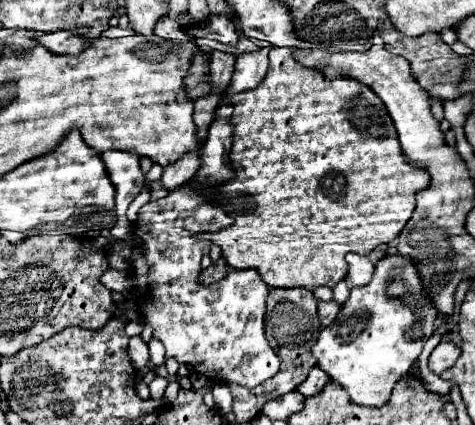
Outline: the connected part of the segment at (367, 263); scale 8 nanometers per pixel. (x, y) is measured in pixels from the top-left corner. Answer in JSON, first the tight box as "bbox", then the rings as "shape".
{"bbox":[345,245,387,289],"shape":[[[381,245],[377,247],[375,251],[371,251],[369,255],[357,255],[357,253],[347,253],[347,263],[349,263],[349,273],[345,277],[349,289],[353,287],[361,287],[361,285],[367,285],[373,277],[373,269],[377,265],[377,261],[383,259],[387,251],[387,245]]]}

